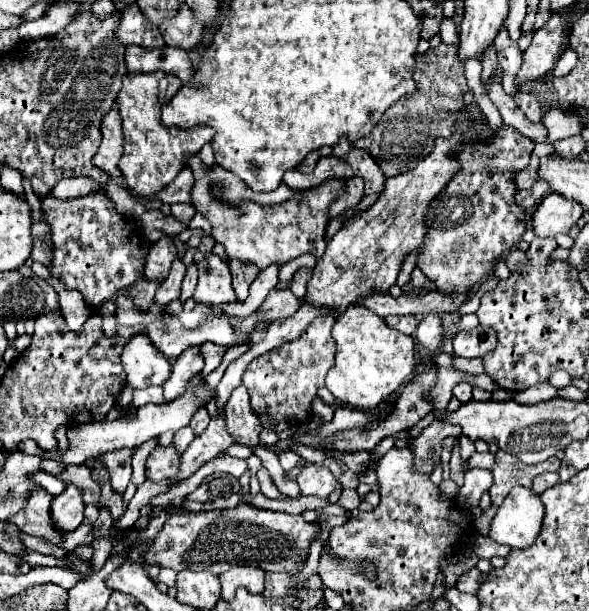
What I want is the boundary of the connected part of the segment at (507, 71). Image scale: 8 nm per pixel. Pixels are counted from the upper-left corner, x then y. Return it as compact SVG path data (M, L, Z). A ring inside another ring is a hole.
M501 27L497 41L493 41L495 49L497 49L497 59L499 59L499 67L503 71L503 91L507 95L513 95L517 91L517 73L521 67L521 49L517 47L517 41L511 41L505 27Z

